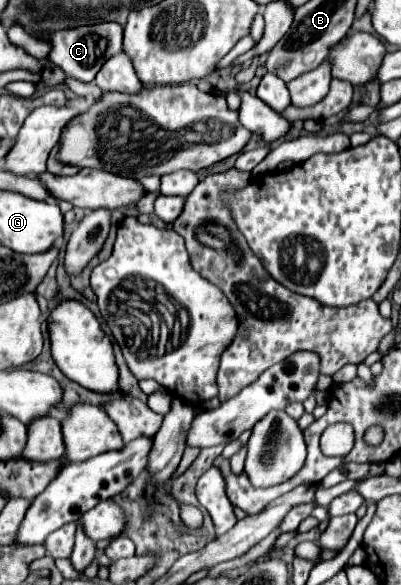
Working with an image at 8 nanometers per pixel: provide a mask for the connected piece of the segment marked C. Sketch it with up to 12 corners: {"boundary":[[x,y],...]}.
{"boundary":[[115,22],[51,34],[49,60],[91,82],[123,50]]}

